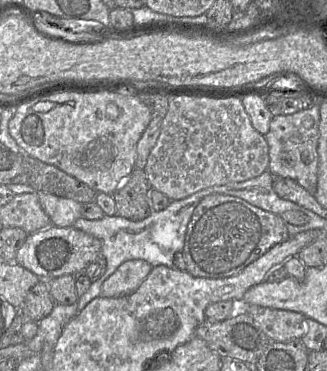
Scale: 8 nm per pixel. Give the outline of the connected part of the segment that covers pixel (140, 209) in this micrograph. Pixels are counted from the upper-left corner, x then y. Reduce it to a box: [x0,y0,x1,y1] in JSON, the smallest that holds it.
[112,168,153,221]

